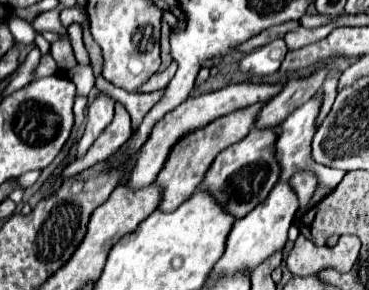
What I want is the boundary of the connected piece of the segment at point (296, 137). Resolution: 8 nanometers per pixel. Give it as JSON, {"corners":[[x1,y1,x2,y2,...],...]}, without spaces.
{"corners":[[313,97,309,99,307,103,303,103,301,107,297,107,283,123,279,123,279,129,281,133,277,135,275,143,273,143,273,151,275,151,275,159,281,167,281,175,279,175,279,181,287,183,295,173,299,171,309,171,317,177,317,183,323,183,323,189,335,189,339,185,339,181,343,179,345,171,339,171,339,169,329,169,321,163,317,163,311,155,311,141,313,141,313,135,317,131,315,127,315,121,317,121,317,115,319,115,319,101]]}

